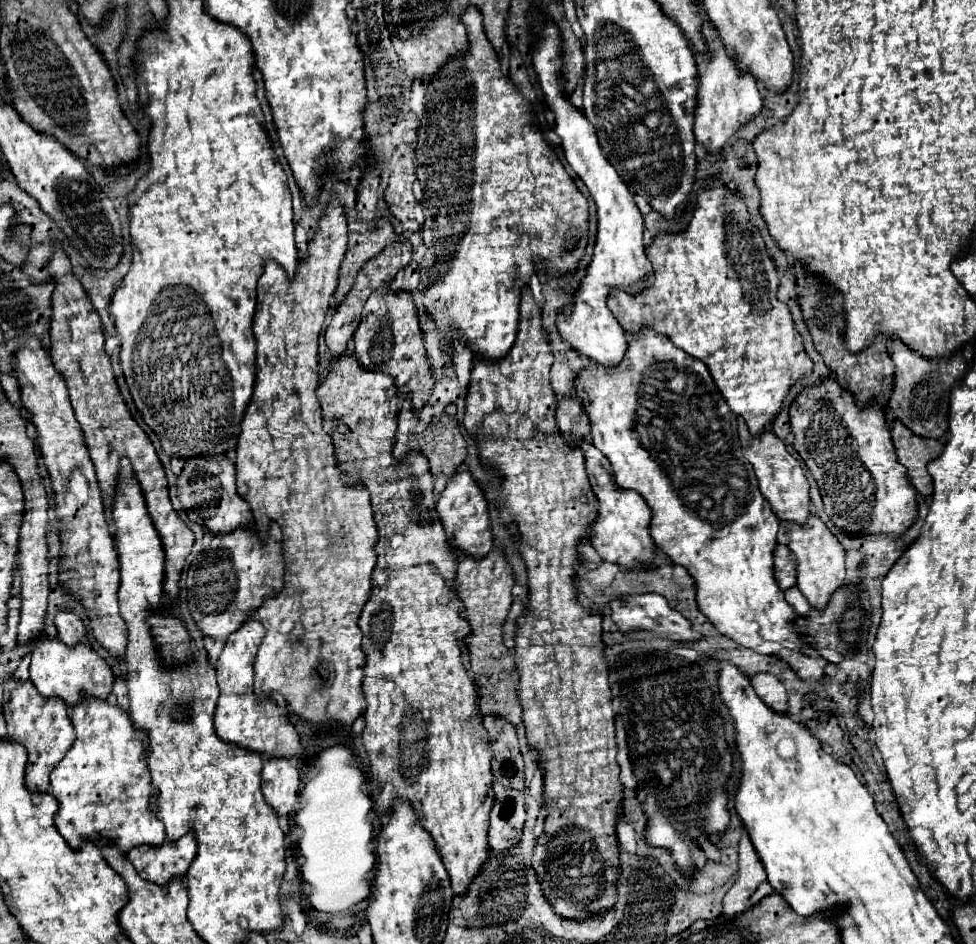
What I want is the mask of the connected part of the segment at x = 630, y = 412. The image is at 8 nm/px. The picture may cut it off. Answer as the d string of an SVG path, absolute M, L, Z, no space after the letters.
M641 327L639 333L631 335L631 341L627 345L627 353L623 357L623 361L619 365L613 367L605 367L597 361L591 361L589 367L581 369L579 375L575 377L575 393L577 397L585 403L585 411L589 415L589 425L591 425L591 441L593 445L607 455L607 459L611 461L613 467L613 475L619 487L623 489L633 489L639 491L641 497L647 501L653 517L651 517L651 537L655 541L655 545L677 565L683 565L689 575L695 579L695 587L697 587L697 605L701 609L701 613L717 627L719 633L727 635L729 639L733 639L737 645L749 647L755 653L775 653L779 655L783 661L787 661L791 665L791 669L795 673L799 673L801 679L805 681L819 681L823 675L823 669L827 665L825 659L809 659L803 657L799 653L803 641L799 639L801 633L793 631L791 621L795 617L799 617L795 613L795 609L785 601L783 591L777 587L777 581L773 577L773 547L777 545L777 529L779 529L779 519L773 513L771 507L765 507L767 501L761 495L759 487L757 487L757 479L753 473L753 467L747 463L747 459L743 457L741 451L741 443L737 439L737 421L733 419L733 413L727 405L727 401L723 399L723 395L719 393L713 377L709 375L709 369L703 361L689 357L685 351L681 351L679 347L673 347L671 339L659 331L655 331L653 327Z

